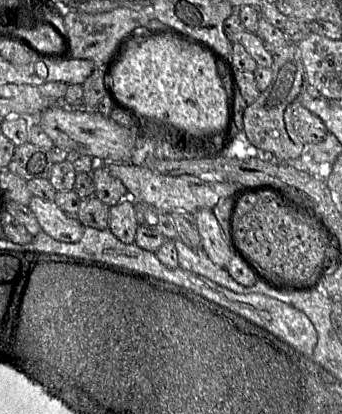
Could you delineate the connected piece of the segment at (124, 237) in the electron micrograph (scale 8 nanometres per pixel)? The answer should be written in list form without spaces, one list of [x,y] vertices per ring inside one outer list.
[[[130,197],[109,208],[108,229],[123,243],[135,243],[138,226],[134,202]]]

